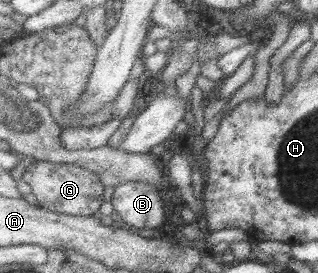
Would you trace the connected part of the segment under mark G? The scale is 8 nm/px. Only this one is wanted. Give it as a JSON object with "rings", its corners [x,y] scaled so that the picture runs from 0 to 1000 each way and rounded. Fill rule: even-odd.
{"rings":[[[107,590],[79,619],[72,652],[101,685],[101,707],[129,762],[211,788],[292,795],[324,751],[330,670],[305,634],[239,597]]]}

